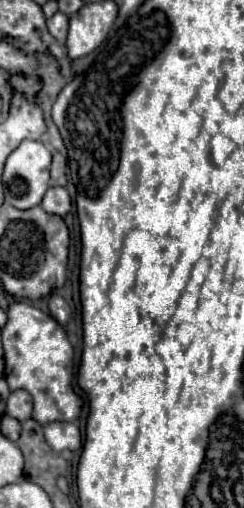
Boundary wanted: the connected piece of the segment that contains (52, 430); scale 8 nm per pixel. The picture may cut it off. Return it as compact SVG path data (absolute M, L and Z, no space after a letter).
M50 422L50 424L41 425L44 432L44 440L56 450L78 450L82 446L82 436L76 424L72 422Z

